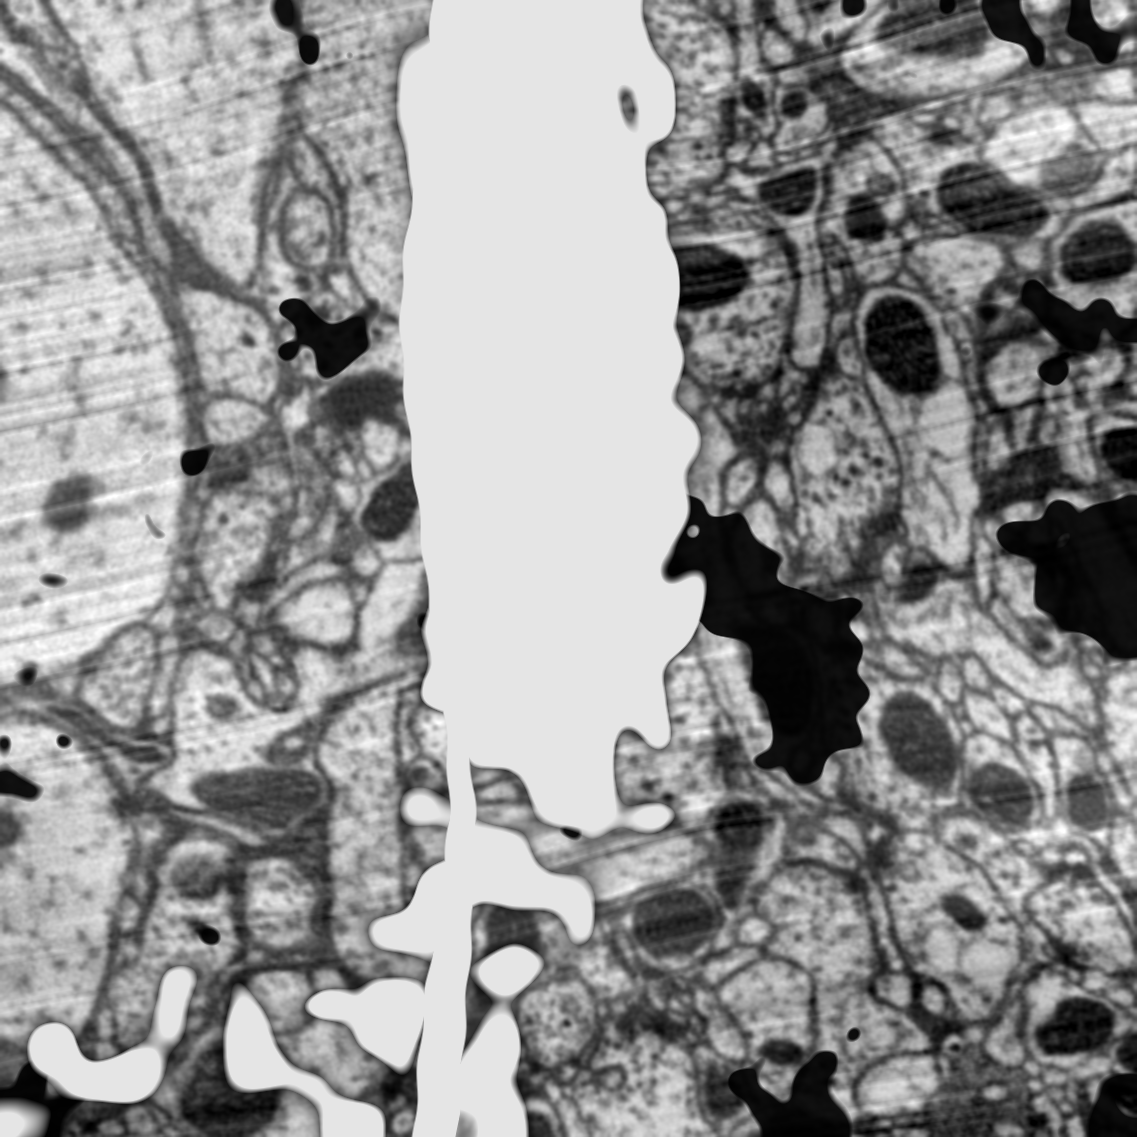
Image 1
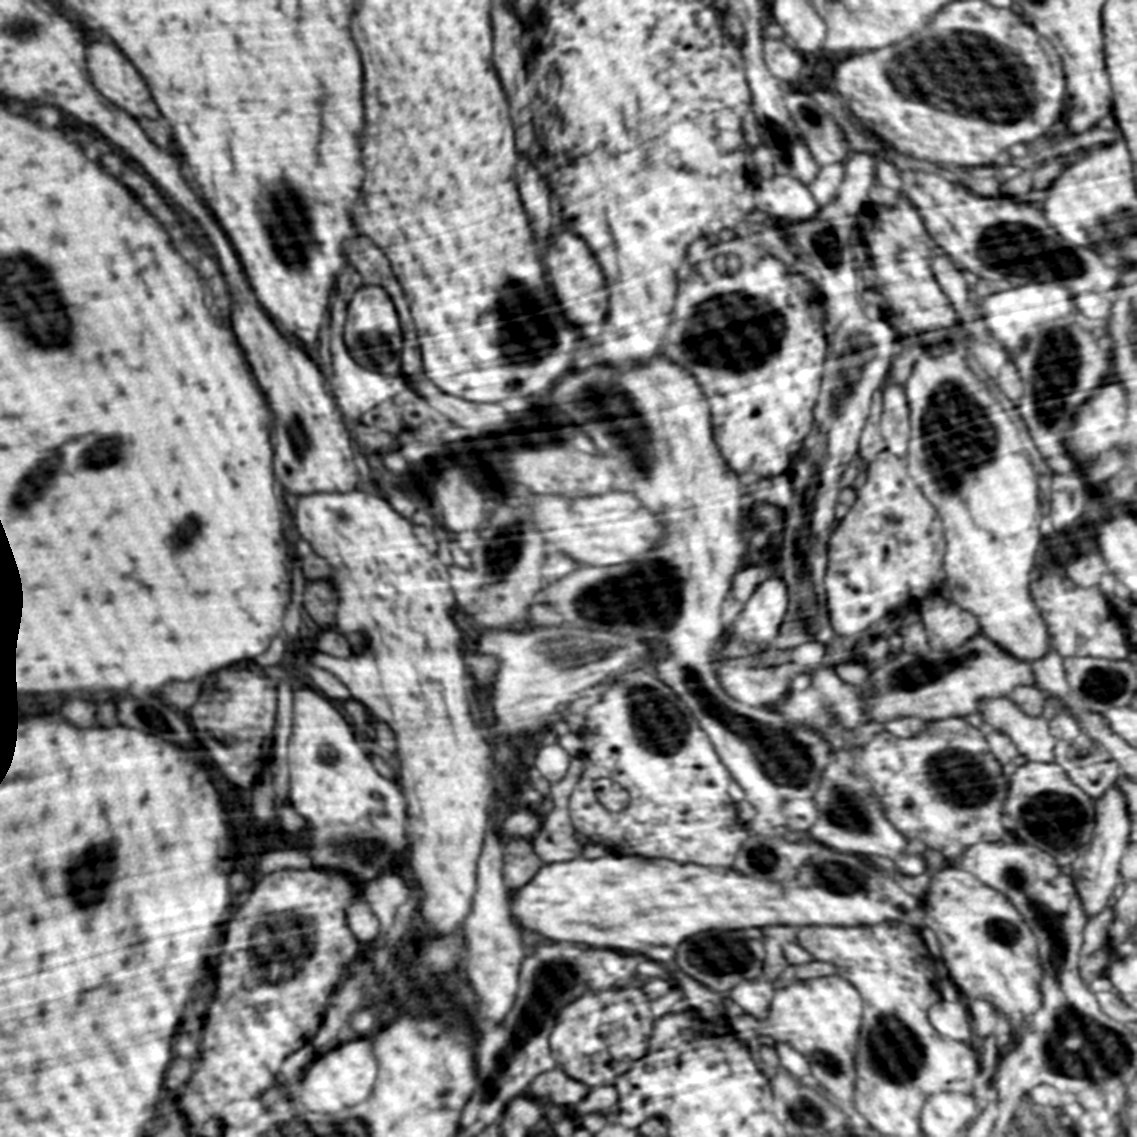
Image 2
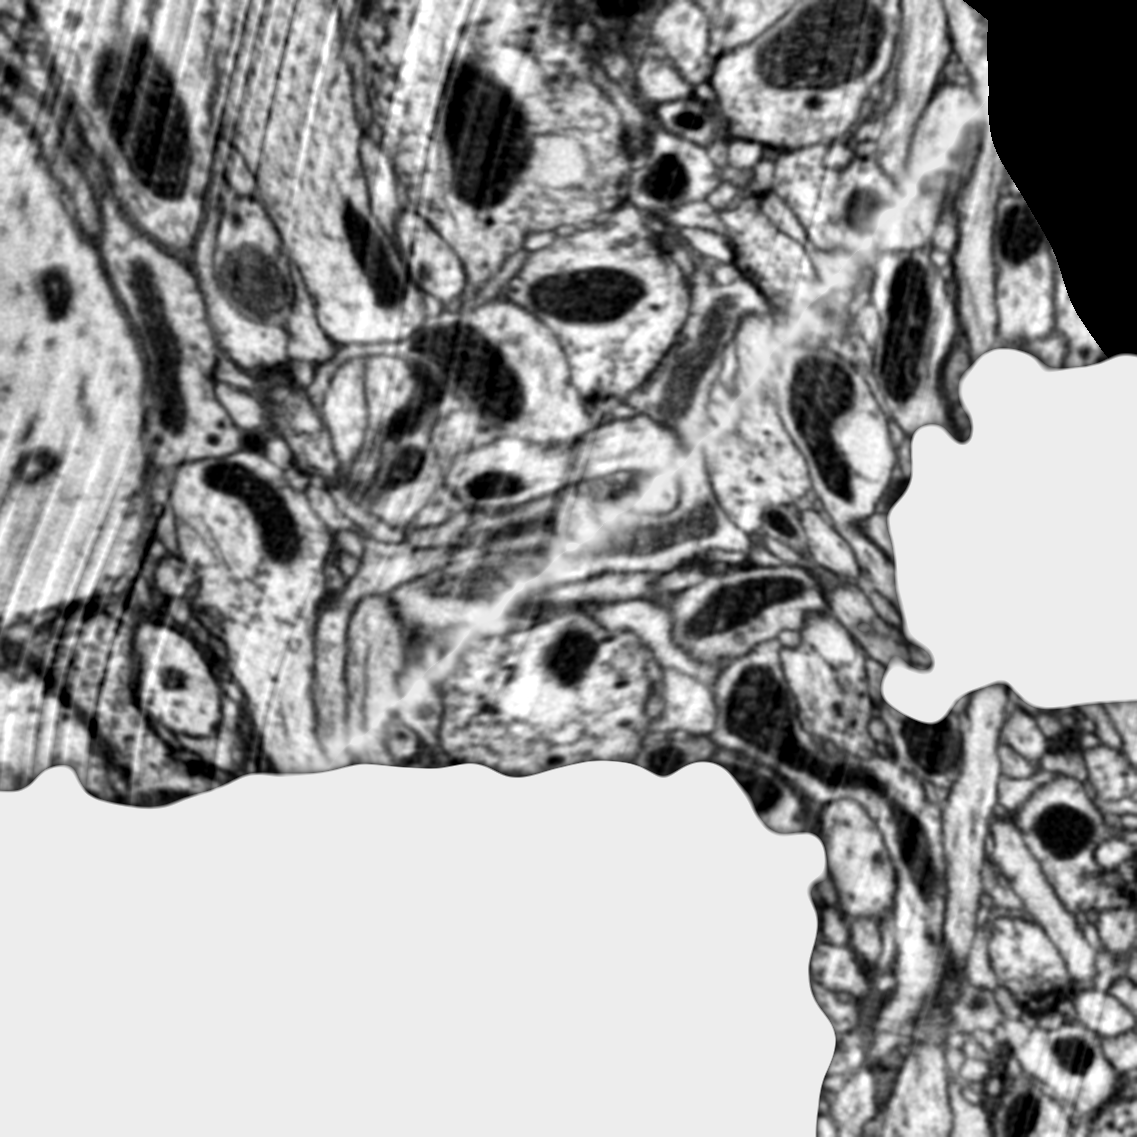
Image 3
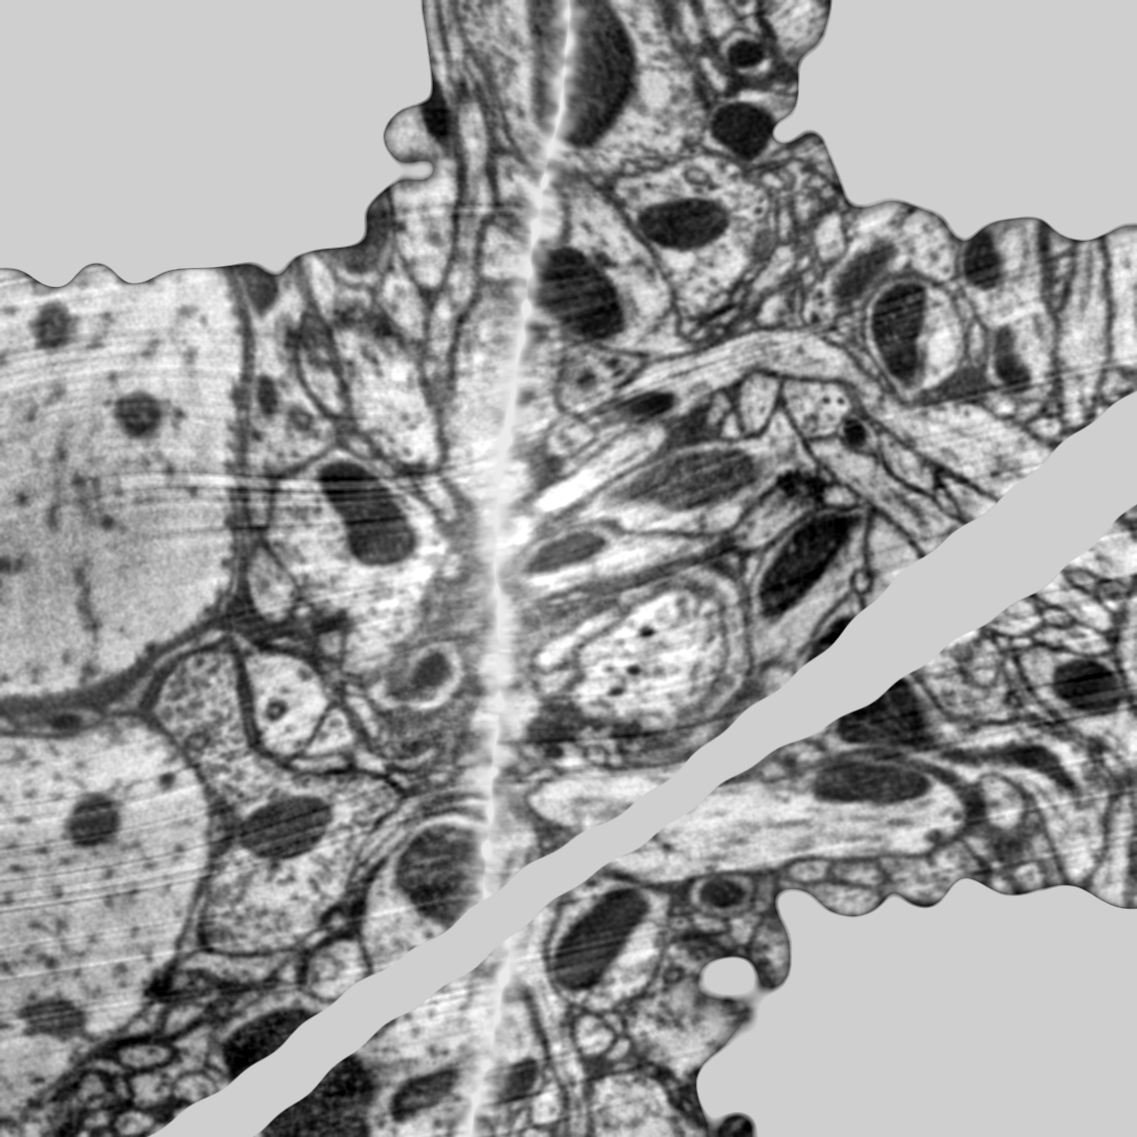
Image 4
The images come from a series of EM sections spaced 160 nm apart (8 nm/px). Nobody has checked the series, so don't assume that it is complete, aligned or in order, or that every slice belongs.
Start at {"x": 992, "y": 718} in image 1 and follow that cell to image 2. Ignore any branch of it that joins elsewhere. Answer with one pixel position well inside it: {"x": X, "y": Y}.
{"x": 1032, "y": 735}

